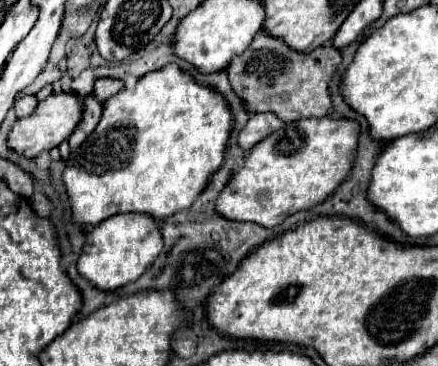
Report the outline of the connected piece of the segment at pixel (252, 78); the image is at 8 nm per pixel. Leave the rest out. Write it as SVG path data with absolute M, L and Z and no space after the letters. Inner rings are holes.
M266 32L254 36L254 44L242 54L234 56L230 68L230 84L234 92L246 102L250 112L274 112L284 122L302 118L324 118L332 110L332 96L328 84L342 62L342 54L334 46L318 46L310 54L296 52Z

